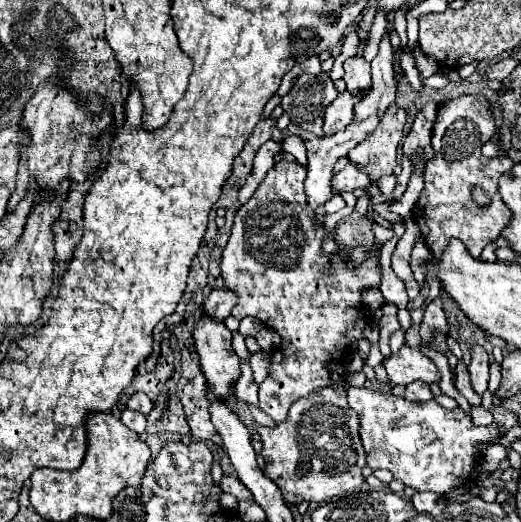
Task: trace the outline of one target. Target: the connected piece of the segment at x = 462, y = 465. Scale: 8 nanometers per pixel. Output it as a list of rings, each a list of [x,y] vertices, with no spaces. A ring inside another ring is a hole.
[[[366,387],[348,389],[348,405],[358,413],[360,417],[360,441],[366,453],[366,463],[370,469],[390,469],[394,479],[402,481],[408,487],[414,487],[416,491],[434,491],[438,495],[446,495],[450,489],[468,485],[474,473],[474,465],[480,461],[480,453],[476,451],[476,443],[496,441],[502,437],[496,423],[488,427],[474,427],[470,415],[466,415],[460,407],[454,411],[448,411],[440,407],[436,401],[432,403],[408,403],[402,397],[394,397],[390,393],[378,393],[370,391]]]

